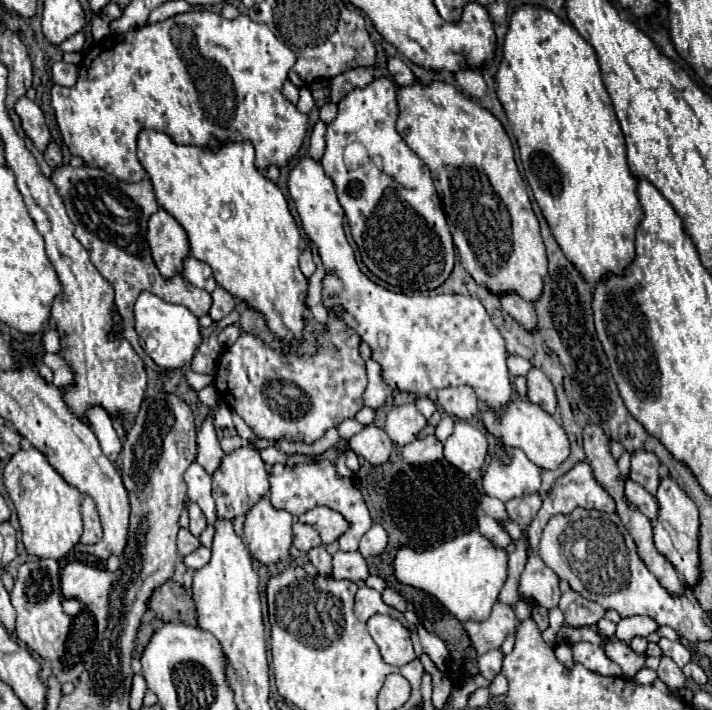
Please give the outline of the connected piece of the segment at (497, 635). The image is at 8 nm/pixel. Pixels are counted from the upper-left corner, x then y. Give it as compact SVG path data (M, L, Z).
M495 604L491 616L485 622L465 622L463 624L475 650L479 654L485 654L489 650L495 650L503 644L503 640L513 634L519 626L519 618L511 606L505 604Z

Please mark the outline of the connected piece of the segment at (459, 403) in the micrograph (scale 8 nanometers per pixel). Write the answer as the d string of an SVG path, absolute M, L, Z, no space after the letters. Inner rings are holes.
M469 386L443 388L437 392L437 400L445 408L447 414L453 414L461 420L471 420L479 412L479 402L475 398L473 388Z

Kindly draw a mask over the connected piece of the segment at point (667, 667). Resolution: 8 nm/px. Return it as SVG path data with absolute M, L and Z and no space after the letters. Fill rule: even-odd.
M661 656L661 662L659 662L659 680L665 682L669 688L673 690L679 690L685 686L685 676L681 672L681 668L669 658L669 656Z

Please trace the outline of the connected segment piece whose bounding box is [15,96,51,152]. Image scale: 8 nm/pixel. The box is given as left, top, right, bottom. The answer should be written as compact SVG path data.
M21 96L15 102L15 112L21 118L21 128L27 134L27 138L33 142L33 146L39 152L43 152L47 148L51 136L49 136L49 128L45 126L45 118L43 118L41 108L35 102L31 102L29 98Z

